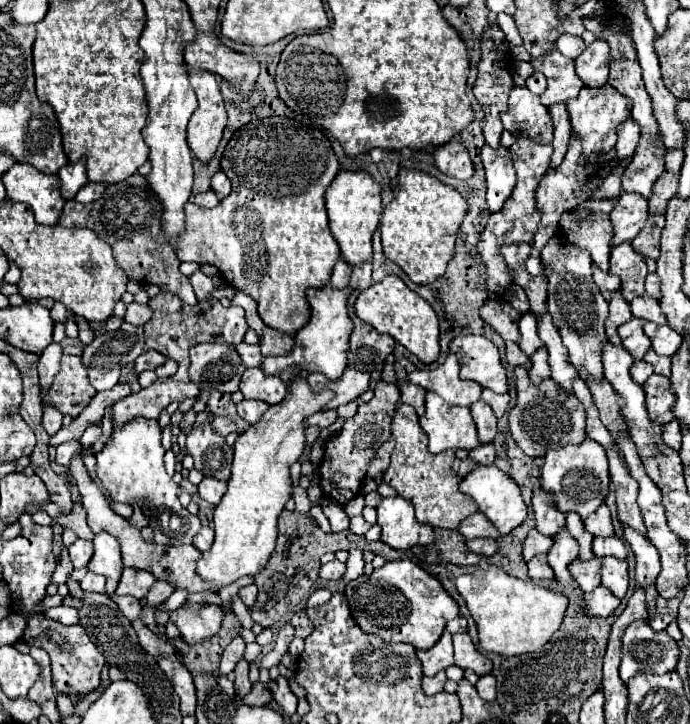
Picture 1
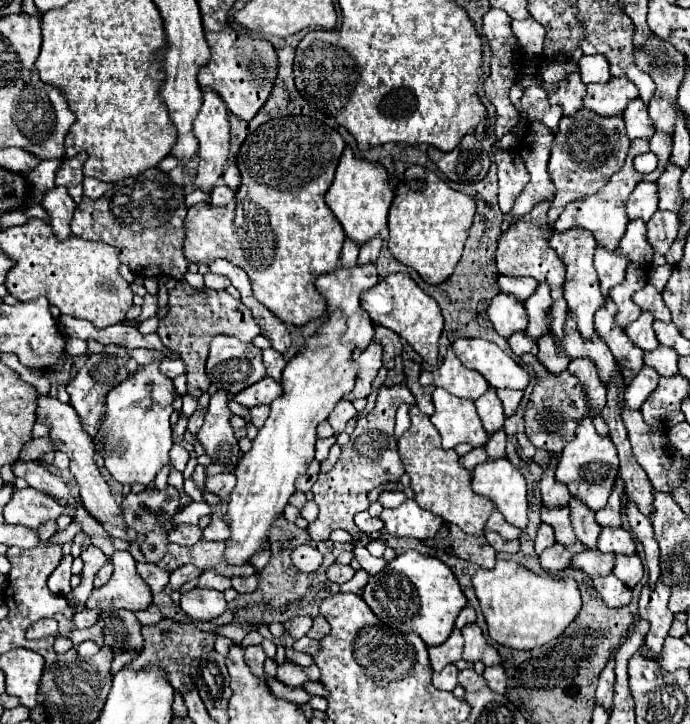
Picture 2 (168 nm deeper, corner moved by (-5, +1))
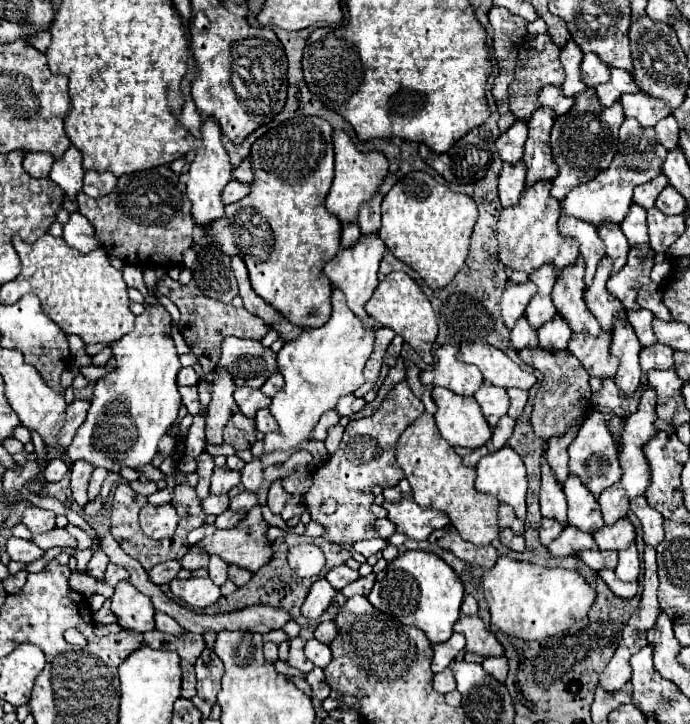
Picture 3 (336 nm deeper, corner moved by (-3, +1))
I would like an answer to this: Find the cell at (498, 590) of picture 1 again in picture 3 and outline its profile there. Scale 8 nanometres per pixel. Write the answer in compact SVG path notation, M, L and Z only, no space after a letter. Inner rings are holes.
M501 556L493 568L485 570L483 592L489 604L491 624L521 640L543 640L571 628L587 616L597 598L595 588L577 570L543 568L509 556Z

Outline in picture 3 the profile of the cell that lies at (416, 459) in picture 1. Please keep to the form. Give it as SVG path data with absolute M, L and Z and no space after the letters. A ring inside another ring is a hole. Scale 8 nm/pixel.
M423 412L399 438L397 442L397 460L405 472L405 478L411 484L413 500L423 508L433 508L449 514L451 524L459 530L461 538L477 546L487 546L493 540L499 540L499 500L491 494L481 494L475 490L475 468L463 466L461 456L453 446L443 440L437 432L435 418Z

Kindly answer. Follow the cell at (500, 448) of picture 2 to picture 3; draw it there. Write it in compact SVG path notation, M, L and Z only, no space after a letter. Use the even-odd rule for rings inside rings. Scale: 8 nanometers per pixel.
M507 414L499 420L497 428L493 430L493 438L491 438L491 444L493 444L495 450L499 450L499 448L503 448L507 444L507 440L513 434L513 426L515 426L515 420L511 416L507 416Z

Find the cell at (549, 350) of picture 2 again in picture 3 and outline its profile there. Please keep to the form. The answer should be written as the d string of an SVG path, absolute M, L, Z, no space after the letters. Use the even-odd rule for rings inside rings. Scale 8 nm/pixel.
M555 314L555 318L545 322L537 330L537 334L539 334L541 348L549 348L551 352L561 352L561 350L567 350L567 342L571 338L571 328L559 314Z

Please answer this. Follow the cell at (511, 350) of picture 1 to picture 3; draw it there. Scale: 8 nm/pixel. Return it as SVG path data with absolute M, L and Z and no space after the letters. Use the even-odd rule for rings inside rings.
M521 316L521 318L517 320L517 324L515 324L515 328L511 330L511 344L513 344L517 350L527 348L527 346L533 348L533 346L539 344L539 340L537 340L537 330L527 322L525 316Z

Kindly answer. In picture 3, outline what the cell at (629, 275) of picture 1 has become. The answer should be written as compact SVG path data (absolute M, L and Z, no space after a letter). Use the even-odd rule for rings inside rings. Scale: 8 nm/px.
M631 204L629 214L621 222L621 230L631 246L635 244L649 244L647 236L647 210L639 204Z

